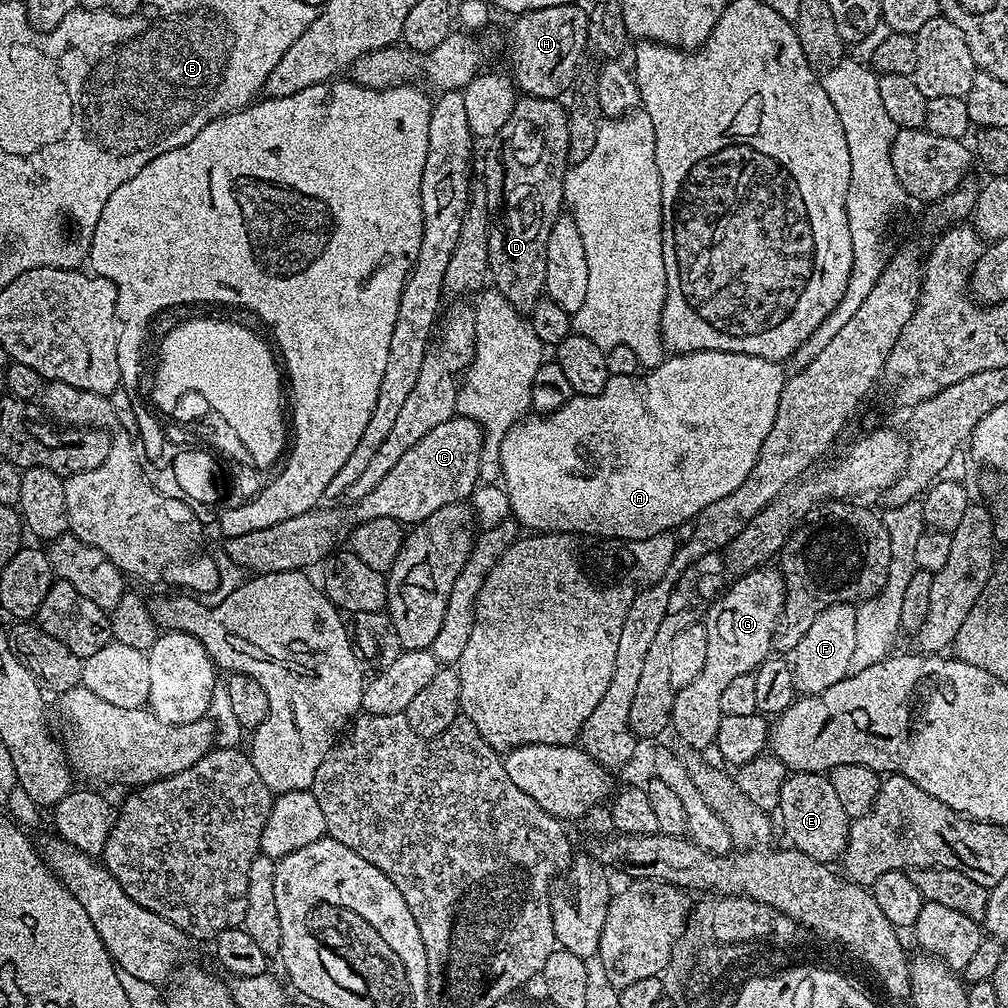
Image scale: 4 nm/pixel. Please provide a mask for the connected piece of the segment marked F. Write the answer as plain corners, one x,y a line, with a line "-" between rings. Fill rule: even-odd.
838,603
820,611
814,623
792,651
792,665
797,687
807,695
821,693
845,679
856,654
856,612
853,604

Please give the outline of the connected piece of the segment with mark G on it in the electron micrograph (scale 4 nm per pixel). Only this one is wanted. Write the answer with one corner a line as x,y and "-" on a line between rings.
765,566
763,568
755,568
752,572
748,572
745,576
737,576
731,581
733,584
729,586
728,593
725,594
721,600
716,600
706,612
706,619
703,621
704,629
706,630
706,666
702,666
702,674
698,674
698,678
694,678
694,682
690,682
690,686
679,689
674,698
674,710
672,711
672,722
670,725
671,731
676,731
676,736
684,744
689,744
692,750
703,750
713,747
716,743
716,735
718,734
720,720
723,719
724,711
720,709
722,706
722,694
726,690
726,686
733,678
739,678
740,675
747,672
755,673
758,665
763,660
769,659
774,652
774,641
776,639
776,633
778,631
778,625
780,622
780,615
784,612
784,578
780,575
779,571
775,567

